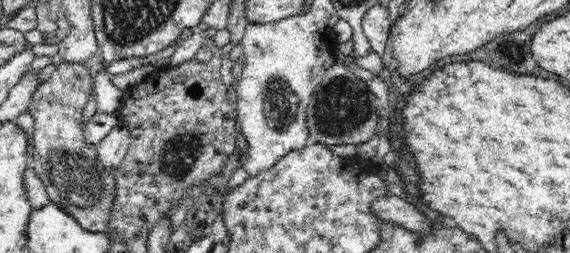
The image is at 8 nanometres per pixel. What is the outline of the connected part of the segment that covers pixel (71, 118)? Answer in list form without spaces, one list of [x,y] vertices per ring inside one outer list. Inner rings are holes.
[[[64,61],[56,67],[48,80],[36,88],[36,92],[34,92],[34,96],[32,96],[26,111],[34,119],[31,165],[34,172],[44,183],[51,202],[66,211],[72,218],[75,218],[84,230],[104,233],[106,226],[108,226],[108,220],[110,220],[112,204],[114,204],[116,177],[114,177],[114,170],[108,171],[98,161],[97,145],[88,143],[86,137],[84,137],[85,126],[82,126],[82,121],[80,120],[82,120],[82,112],[84,112],[92,92],[95,92],[95,90],[94,83],[92,83],[90,65]]]

